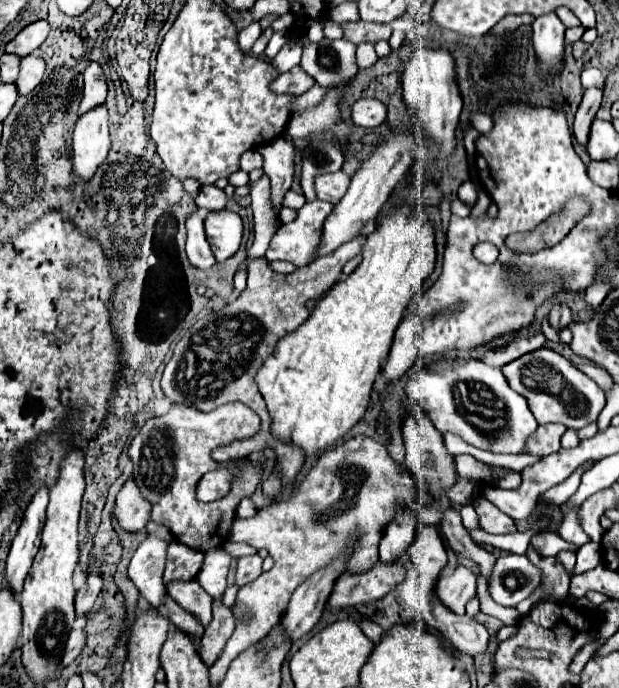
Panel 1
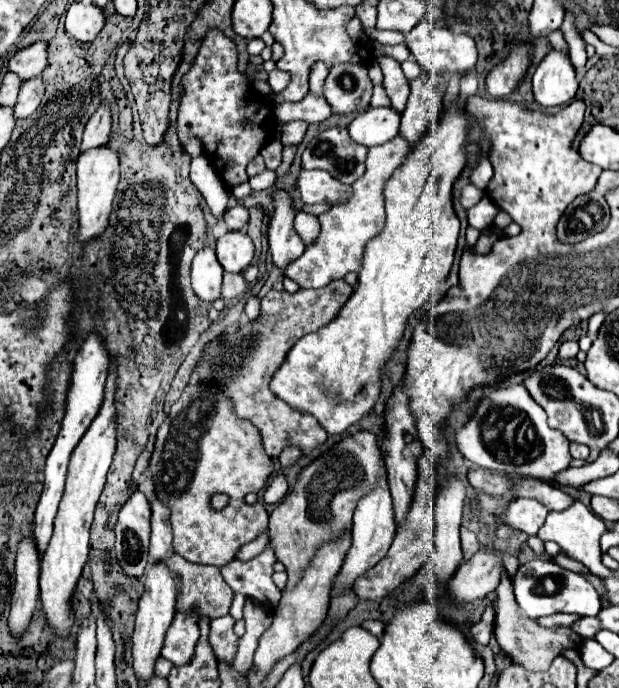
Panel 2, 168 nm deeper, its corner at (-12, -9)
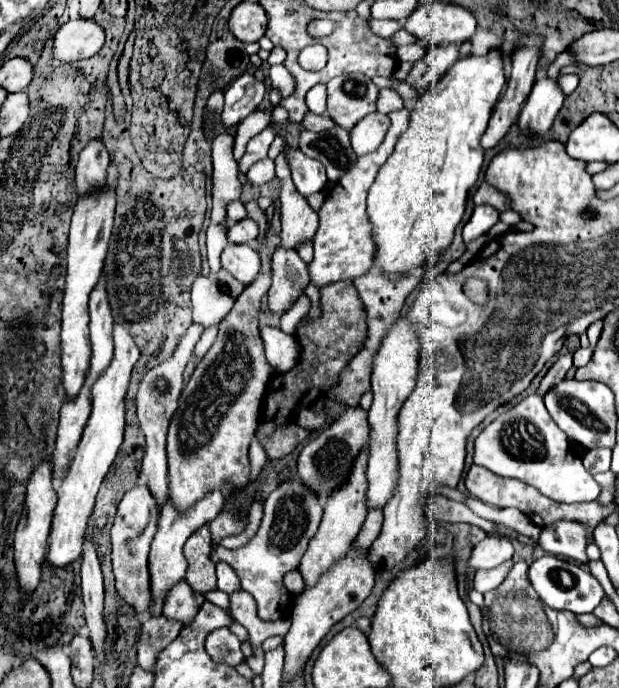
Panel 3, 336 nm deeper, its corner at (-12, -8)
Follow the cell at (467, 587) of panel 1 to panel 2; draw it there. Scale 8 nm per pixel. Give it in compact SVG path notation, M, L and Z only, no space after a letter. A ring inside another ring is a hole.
M476 552L470 558L470 564L464 562L454 572L450 580L450 592L456 596L460 604L472 602L476 598L484 598L500 584L500 572L504 570L502 558L492 552Z

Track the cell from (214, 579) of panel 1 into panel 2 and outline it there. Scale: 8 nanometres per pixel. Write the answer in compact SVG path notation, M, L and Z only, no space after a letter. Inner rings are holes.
M226 614L222 618L212 620L210 624L208 642L218 662L234 664L234 656L238 650L238 636L234 634L234 622L236 620L230 614Z

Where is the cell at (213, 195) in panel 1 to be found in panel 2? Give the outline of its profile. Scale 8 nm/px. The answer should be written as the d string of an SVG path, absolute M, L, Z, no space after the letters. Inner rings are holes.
M234 206L230 210L226 210L224 214L224 224L228 230L244 230L246 224L248 224L248 210L244 206Z

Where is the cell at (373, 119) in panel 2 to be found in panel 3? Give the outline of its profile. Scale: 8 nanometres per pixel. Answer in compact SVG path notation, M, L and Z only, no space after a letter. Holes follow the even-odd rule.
M374 111L370 115L366 115L364 119L360 119L356 123L356 127L352 127L350 131L350 141L352 141L352 149L356 151L356 155L366 155L372 153L380 147L380 143L384 141L384 135L390 127L390 119L388 115Z

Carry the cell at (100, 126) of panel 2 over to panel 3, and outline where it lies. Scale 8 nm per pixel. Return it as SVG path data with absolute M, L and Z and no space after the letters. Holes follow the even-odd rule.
M102 139L88 141L88 145L80 151L80 159L76 163L78 191L88 191L92 183L96 183L96 187L100 187L100 183L106 183L108 165L110 165L110 159Z

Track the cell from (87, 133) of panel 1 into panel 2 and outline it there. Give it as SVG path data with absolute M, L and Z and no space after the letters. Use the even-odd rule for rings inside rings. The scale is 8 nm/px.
M108 146L94 148L90 152L84 152L78 162L78 242L80 244L90 244L96 236L100 236L110 220L112 212L112 200L116 194L118 178L120 178L120 162L114 150Z

